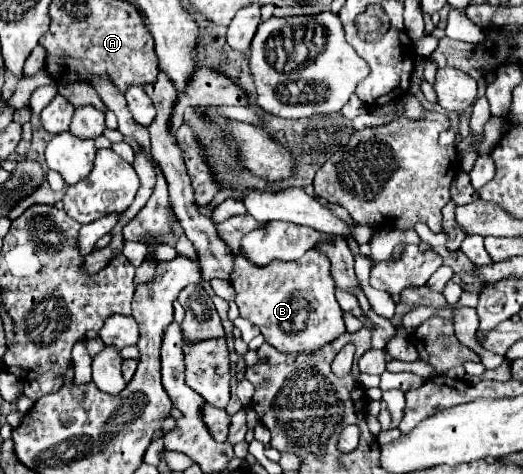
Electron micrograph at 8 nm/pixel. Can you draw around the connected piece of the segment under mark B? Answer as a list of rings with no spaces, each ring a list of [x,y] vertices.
[[[311,249],[295,263],[275,261],[267,267],[255,267],[243,255],[235,255],[231,283],[237,293],[235,303],[241,317],[255,323],[265,341],[283,353],[319,349],[345,331],[343,311],[335,299],[335,283],[329,273],[329,259],[323,251]]]

